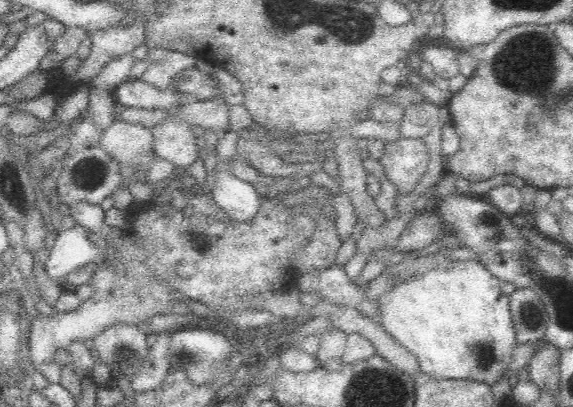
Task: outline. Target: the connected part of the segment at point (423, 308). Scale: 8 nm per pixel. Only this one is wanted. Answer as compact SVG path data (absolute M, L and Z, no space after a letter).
M461 255L458 260L452 261L452 267L436 267L436 269L430 269L422 275L414 275L414 277L406 277L402 281L394 282L384 288L384 295L382 305L380 305L380 313L378 313L378 322L386 328L386 332L392 335L402 347L405 347L406 351L412 353L418 359L420 363L420 372L426 375L432 375L432 378L436 380L472 380L479 383L492 385L498 382L506 371L508 370L511 354L514 353L516 348L516 330L512 326L512 314L510 314L510 298L505 295L500 289L501 281L494 275L488 272L486 266L482 263L476 263L477 259Z

